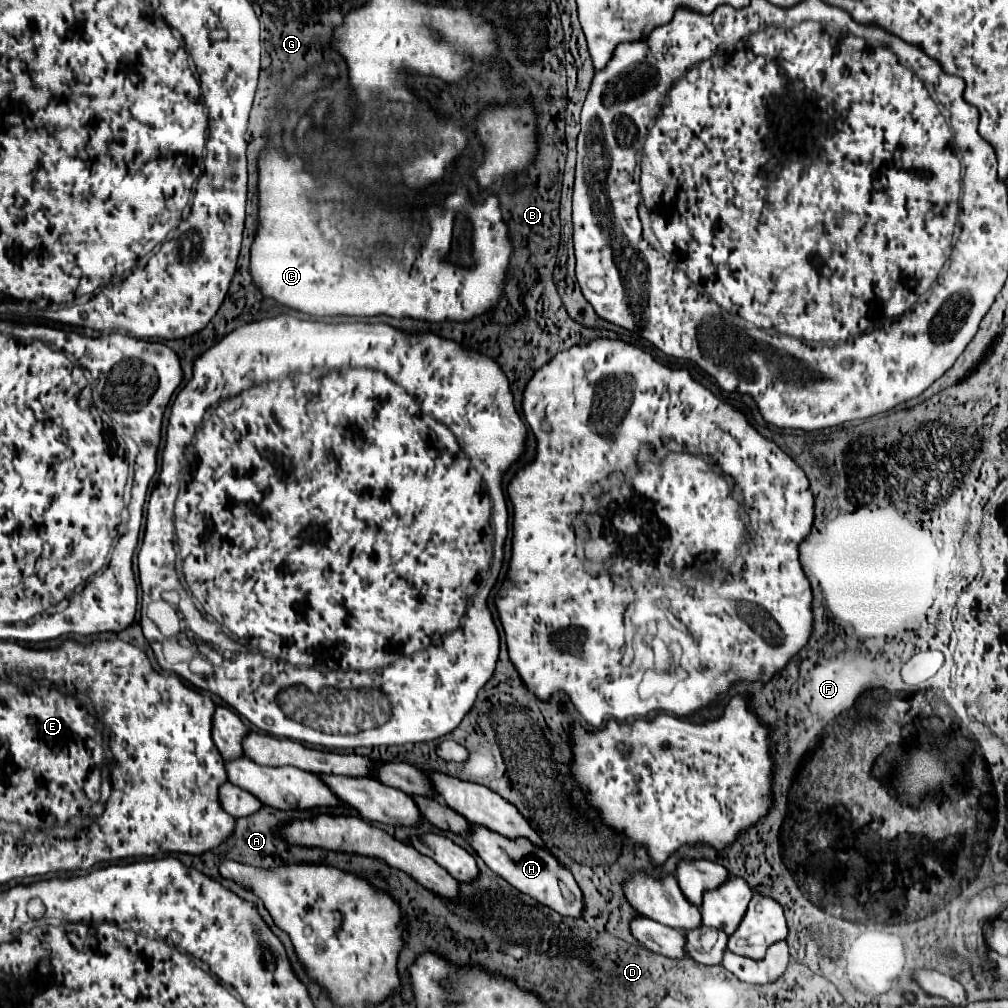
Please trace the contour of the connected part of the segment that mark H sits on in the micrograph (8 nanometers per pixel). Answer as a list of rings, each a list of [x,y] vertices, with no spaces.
[[[477,825],[473,829],[475,829],[475,833],[471,833],[473,837],[467,841],[477,851],[477,855],[489,865],[489,869],[493,873],[503,877],[517,891],[533,897],[537,903],[541,903],[545,907],[551,907],[553,911],[557,911],[563,917],[575,917],[575,919],[583,917],[583,909],[585,909],[583,893],[569,869],[563,869],[543,849],[535,849],[535,845],[527,845],[527,841],[511,841],[511,839],[499,837],[497,833],[491,833],[489,829],[483,829],[481,825]]]

